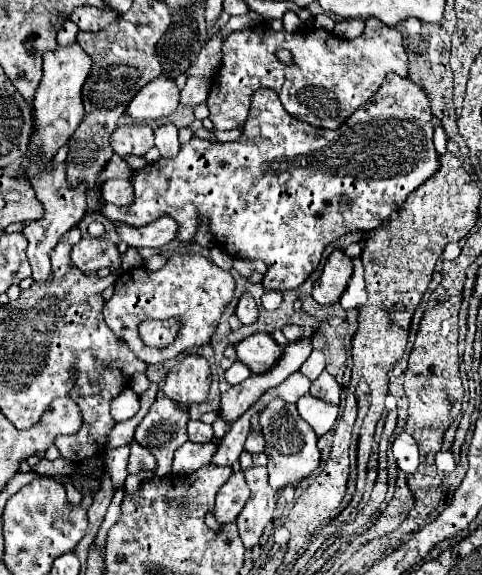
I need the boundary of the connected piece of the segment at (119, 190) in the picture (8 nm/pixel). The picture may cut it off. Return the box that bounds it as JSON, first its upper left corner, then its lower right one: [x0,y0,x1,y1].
[103,179,133,207]

